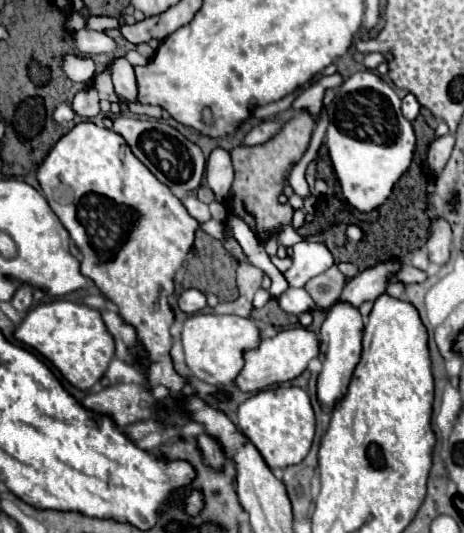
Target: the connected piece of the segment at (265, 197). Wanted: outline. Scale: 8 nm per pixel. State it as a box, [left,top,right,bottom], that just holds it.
[229,112,315,240]

